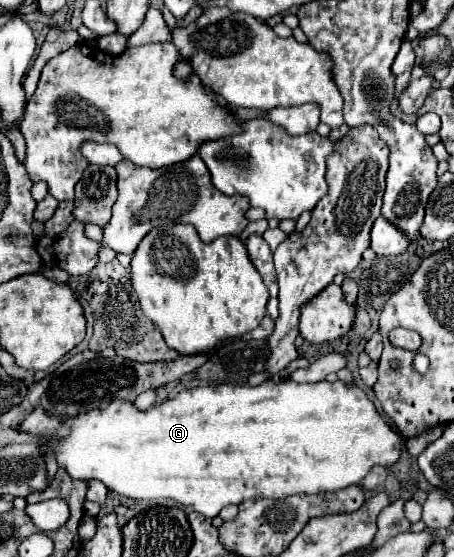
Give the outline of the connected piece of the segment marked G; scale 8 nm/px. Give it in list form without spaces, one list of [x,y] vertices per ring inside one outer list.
[[[264,380],[260,386],[232,386],[232,384],[220,384],[220,386],[206,386],[206,388],[192,388],[192,390],[182,390],[176,398],[166,400],[162,404],[154,404],[152,408],[148,408],[146,412],[140,412],[134,408],[132,402],[124,402],[124,400],[114,400],[106,410],[96,410],[96,412],[88,412],[84,416],[78,418],[56,418],[50,414],[44,414],[42,408],[36,408],[22,424],[22,430],[32,432],[32,434],[44,434],[48,436],[48,442],[44,442],[40,446],[42,452],[46,452],[50,446],[56,452],[56,460],[60,466],[64,466],[68,470],[68,474],[72,478],[78,480],[102,480],[110,490],[128,496],[128,498],[136,498],[136,500],[146,500],[146,498],[172,498],[178,504],[196,510],[202,516],[214,518],[224,506],[228,504],[240,504],[248,498],[270,498],[270,500],[280,500],[292,494],[322,494],[322,492],[338,492],[342,488],[348,488],[352,484],[362,484],[362,480],[366,478],[366,474],[374,468],[374,466],[382,466],[382,468],[392,468],[400,456],[402,456],[402,446],[404,446],[404,438],[386,424],[386,420],[376,412],[372,400],[366,396],[366,392],[358,386],[358,384],[346,384],[342,380],[336,382],[316,382],[316,384],[296,384],[292,380],[282,380],[282,382],[272,382],[272,380]]]

